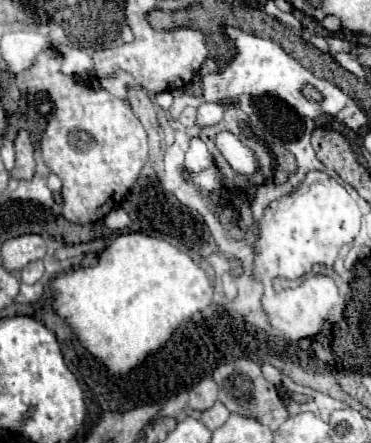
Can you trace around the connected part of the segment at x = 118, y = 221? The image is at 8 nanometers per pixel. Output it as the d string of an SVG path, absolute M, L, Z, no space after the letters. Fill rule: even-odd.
M114 208L106 218L104 218L104 224L110 228L110 230L122 230L130 224L130 218L128 214L124 212L124 208Z

